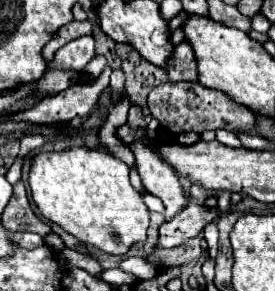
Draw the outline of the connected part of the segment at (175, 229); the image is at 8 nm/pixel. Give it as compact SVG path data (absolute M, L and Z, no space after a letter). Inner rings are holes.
M190 202L184 210L180 210L180 214L176 214L176 218L172 218L160 226L160 238L158 238L156 250L180 246L188 238L198 236L204 230L204 226L210 220L214 220L214 216L216 216L216 208L208 210L202 204Z

